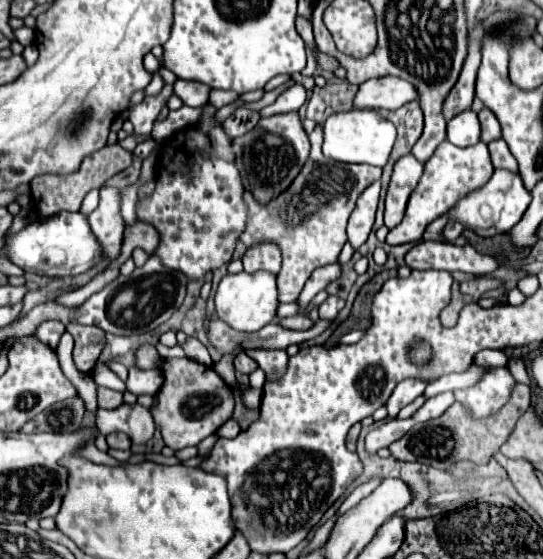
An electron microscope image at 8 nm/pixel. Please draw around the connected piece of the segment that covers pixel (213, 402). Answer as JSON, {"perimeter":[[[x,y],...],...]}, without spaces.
{"perimeter":[[[141,346],[137,350],[137,366],[139,368],[153,368],[161,362],[161,370],[165,382],[157,392],[157,408],[153,410],[155,424],[161,428],[163,440],[169,448],[181,450],[187,446],[197,446],[207,436],[215,434],[221,424],[231,418],[235,400],[231,388],[217,376],[213,368],[197,364],[193,360],[163,360],[153,346]]]}

